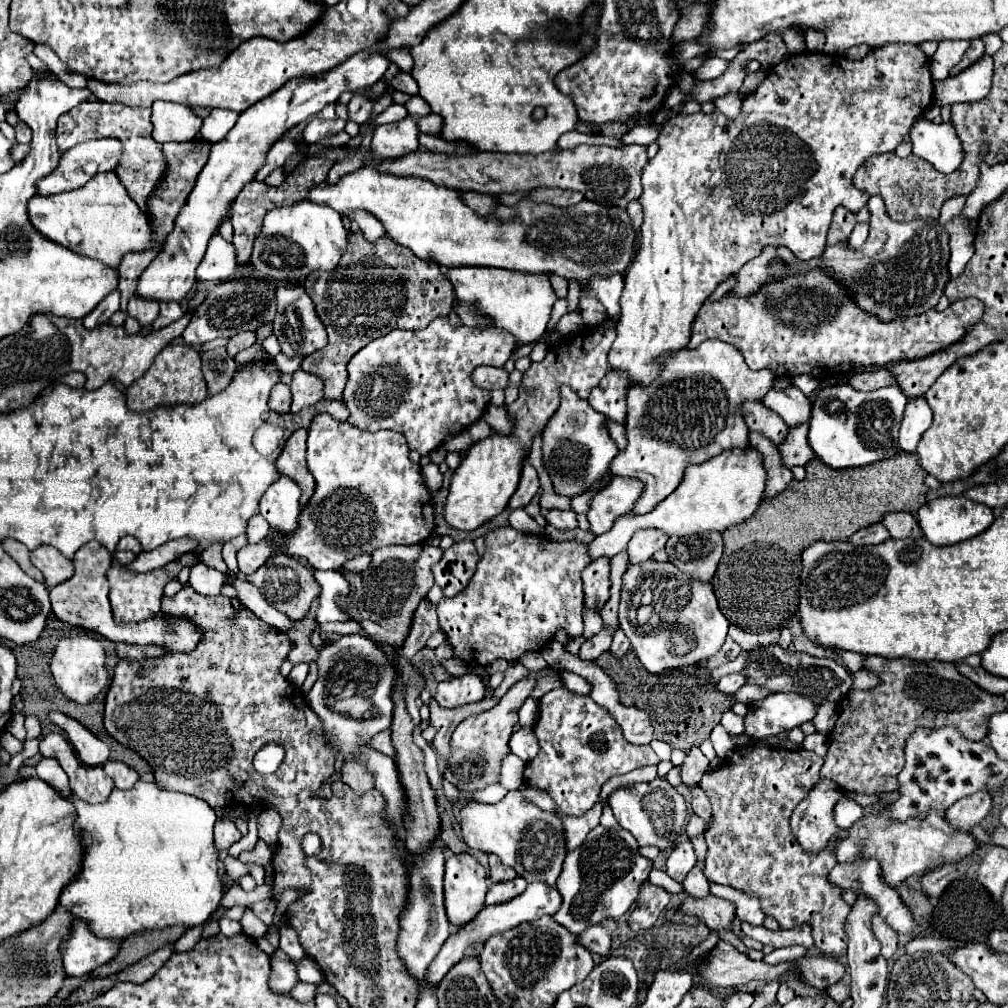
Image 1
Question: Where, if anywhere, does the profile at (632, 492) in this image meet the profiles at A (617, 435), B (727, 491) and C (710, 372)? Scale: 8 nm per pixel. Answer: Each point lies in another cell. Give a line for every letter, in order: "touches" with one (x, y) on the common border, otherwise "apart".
A: apart
B: touches (613, 523)
C: touches (635, 479)

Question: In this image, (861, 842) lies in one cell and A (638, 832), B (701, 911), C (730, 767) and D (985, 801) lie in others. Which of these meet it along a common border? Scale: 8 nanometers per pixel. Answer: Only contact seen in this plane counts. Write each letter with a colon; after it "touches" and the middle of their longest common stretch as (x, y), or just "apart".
A: apart
B: apart
C: touches (834, 852)
D: touches (952, 827)

